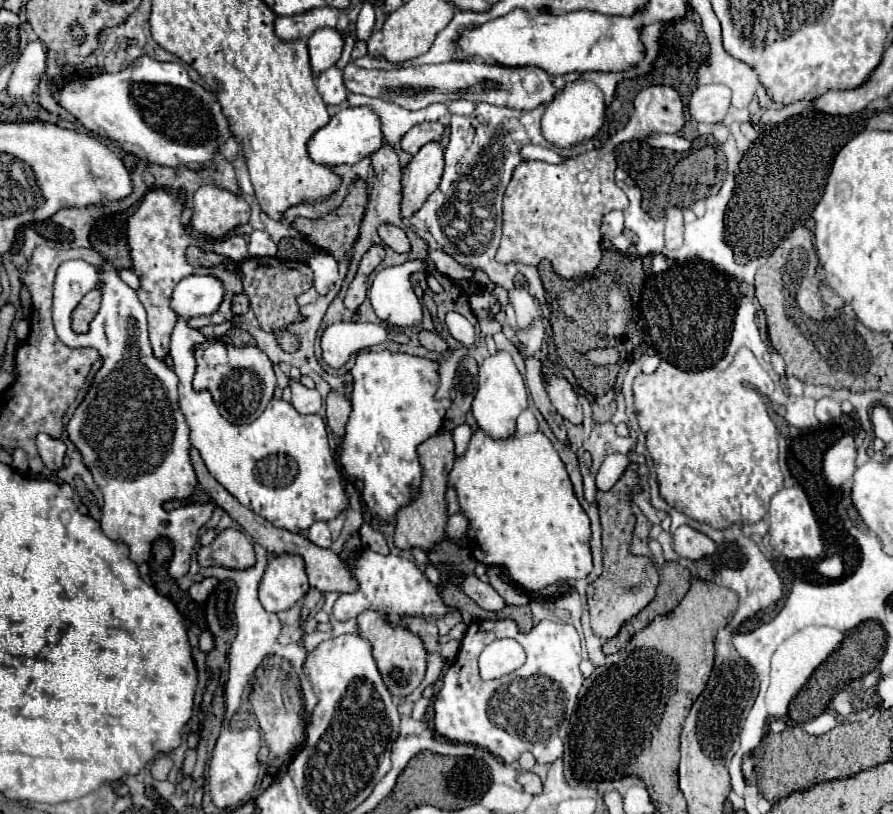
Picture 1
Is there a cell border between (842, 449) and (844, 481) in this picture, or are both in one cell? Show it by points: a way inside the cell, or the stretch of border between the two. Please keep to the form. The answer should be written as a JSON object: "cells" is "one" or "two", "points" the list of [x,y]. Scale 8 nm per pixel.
{"cells":"one","points":[[838,465]]}

